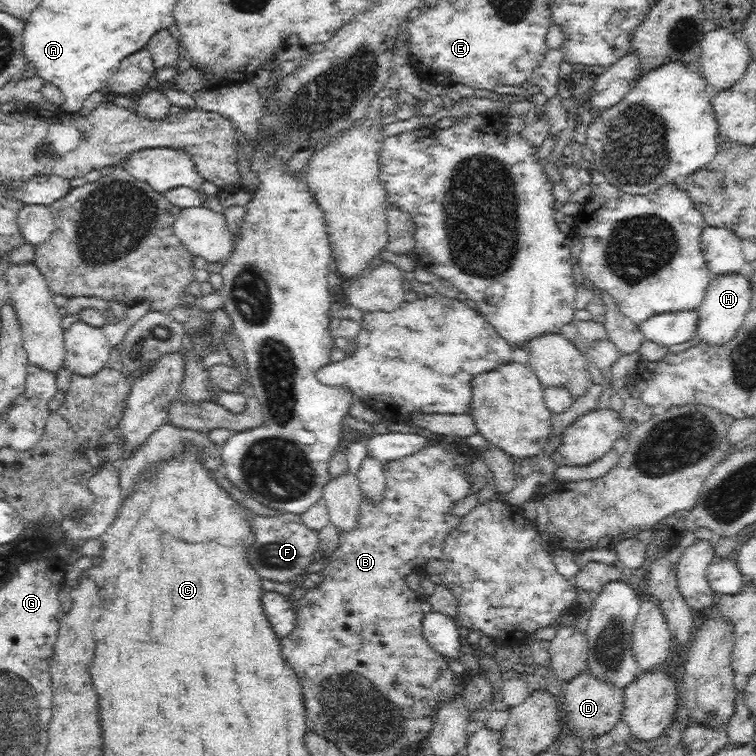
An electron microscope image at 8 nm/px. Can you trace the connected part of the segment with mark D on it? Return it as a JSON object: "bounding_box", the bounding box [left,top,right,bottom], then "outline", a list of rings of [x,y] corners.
{"bounding_box":[562,667,625,740],"outline":[[[588,667],[579,671],[574,678],[562,683],[562,690],[566,704],[562,715],[566,716],[574,725],[578,737],[590,738],[591,740],[598,737],[605,739],[622,722],[621,717],[625,702],[624,687],[619,687],[609,680],[599,679],[597,675],[588,670]]]}

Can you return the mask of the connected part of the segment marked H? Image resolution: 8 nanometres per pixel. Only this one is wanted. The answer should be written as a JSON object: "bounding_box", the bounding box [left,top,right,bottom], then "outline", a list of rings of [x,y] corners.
{"bounding_box":[695,272,753,344],"outline":[[[742,272],[717,274],[711,279],[705,298],[697,308],[698,326],[695,339],[712,344],[727,343],[736,334],[750,310],[752,296],[753,285]]]}

